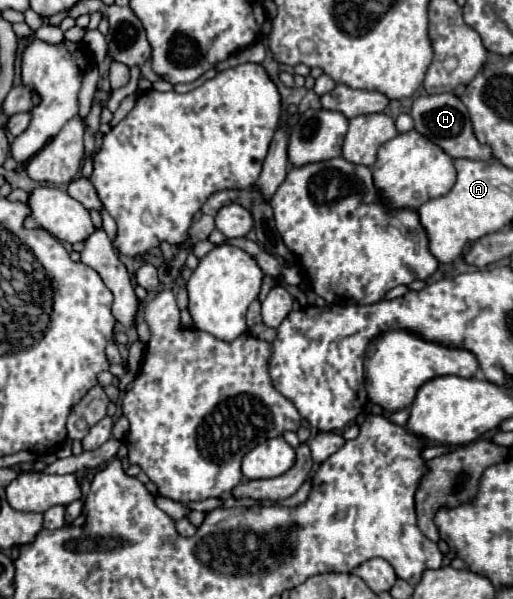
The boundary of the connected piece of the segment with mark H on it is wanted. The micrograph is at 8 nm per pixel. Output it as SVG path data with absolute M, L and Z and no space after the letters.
M451 92L437 94L437 96L419 96L411 106L411 118L415 122L415 132L419 132L425 138L429 138L431 142L435 142L453 160L457 160L457 158L489 160L491 158L491 148L479 144L477 138L473 136L469 112L467 112L465 104L459 100L459 96L455 96Z

